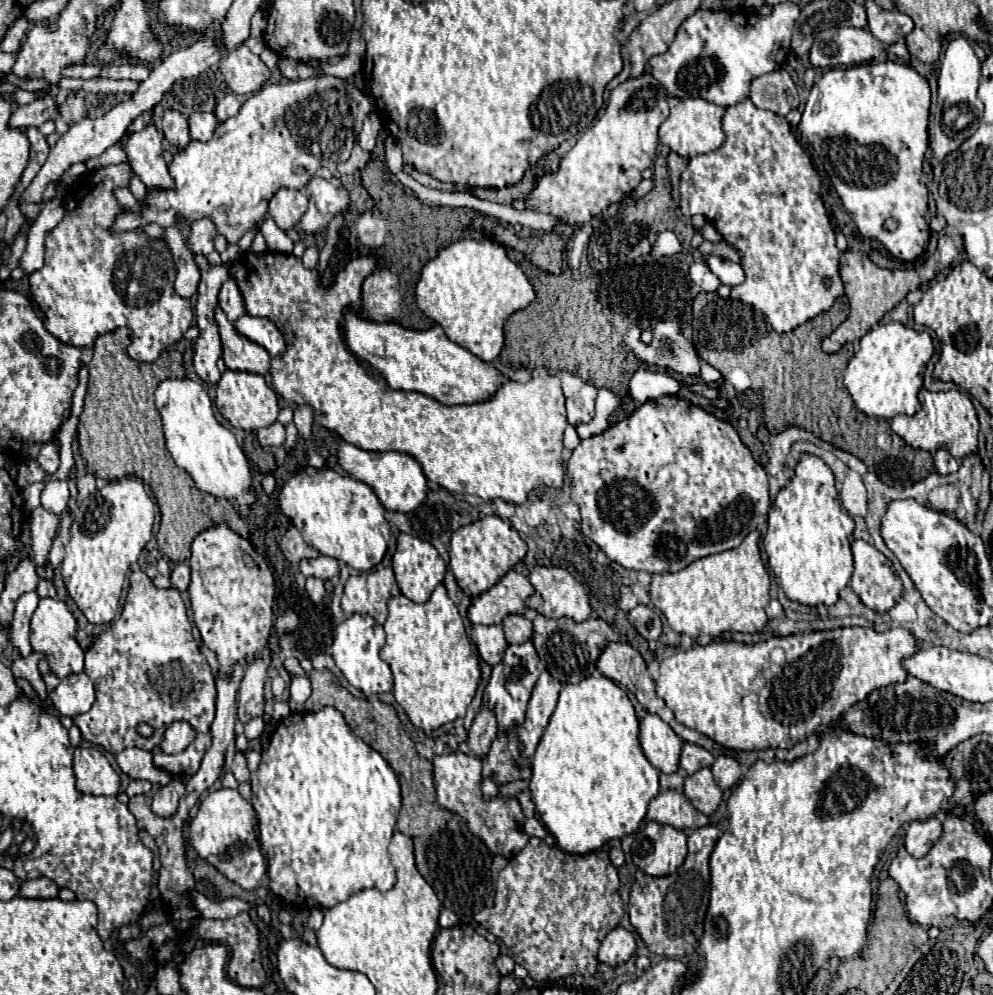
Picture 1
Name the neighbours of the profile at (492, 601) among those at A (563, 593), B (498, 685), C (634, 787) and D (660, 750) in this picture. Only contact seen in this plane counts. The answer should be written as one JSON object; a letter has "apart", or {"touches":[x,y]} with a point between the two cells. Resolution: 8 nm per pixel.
{"A":{"touches":[533,591]},"B":"apart","C":"apart","D":"apart"}

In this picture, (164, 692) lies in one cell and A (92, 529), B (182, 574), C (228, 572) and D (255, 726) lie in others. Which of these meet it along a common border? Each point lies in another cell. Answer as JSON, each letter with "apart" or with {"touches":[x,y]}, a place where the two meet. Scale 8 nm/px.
{"A":{"touches":[116,615]},"B":{"touches":[178,590]},"C":{"touches":[190,616]},"D":"apart"}

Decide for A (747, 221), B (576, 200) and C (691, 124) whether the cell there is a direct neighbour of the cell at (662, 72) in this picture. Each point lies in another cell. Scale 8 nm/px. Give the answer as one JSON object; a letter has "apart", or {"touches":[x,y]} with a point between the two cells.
{"A":{"touches":[738,102]},"B":{"touches":[658,81]},"C":{"touches":[699,97]}}

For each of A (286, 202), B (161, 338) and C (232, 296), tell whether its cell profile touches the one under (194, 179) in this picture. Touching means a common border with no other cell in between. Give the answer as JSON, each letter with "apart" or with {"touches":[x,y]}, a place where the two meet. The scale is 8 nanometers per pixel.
{"A":{"touches":[277,191]},"B":{"touches":[121,231]},"C":"apart"}

